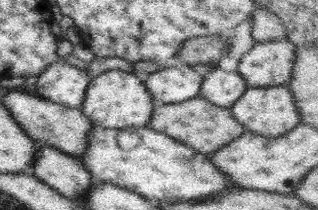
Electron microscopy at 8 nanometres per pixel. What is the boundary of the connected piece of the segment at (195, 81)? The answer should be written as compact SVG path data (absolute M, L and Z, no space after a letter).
M188 64L160 67L144 82L155 103L169 105L190 100L199 95L203 77Z

